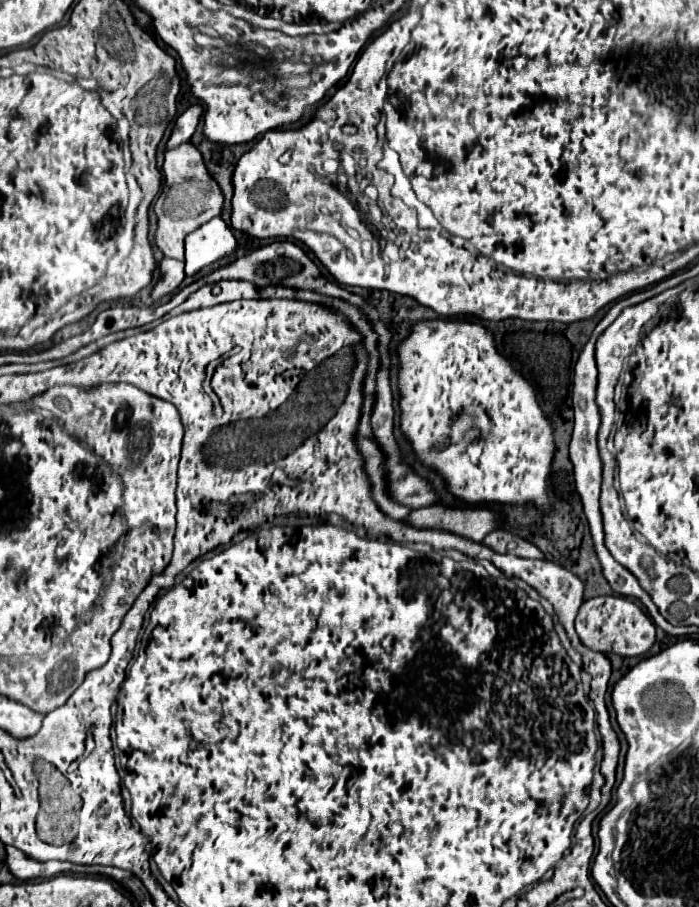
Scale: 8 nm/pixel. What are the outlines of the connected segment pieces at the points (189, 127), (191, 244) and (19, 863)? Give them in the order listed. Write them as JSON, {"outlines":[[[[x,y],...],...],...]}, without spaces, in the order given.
{"outlines":[[[[199,104],[189,106],[189,108],[175,120],[175,126],[173,126],[171,136],[169,136],[167,144],[165,144],[165,150],[177,148],[179,144],[187,142],[187,140],[193,136],[195,128],[197,128],[197,124],[199,124],[199,120],[201,120],[201,114],[203,114],[203,108],[201,108]]],[[[221,216],[199,226],[185,238],[185,274],[193,276],[203,266],[237,250],[237,240]]],[[[5,846],[5,852],[7,852],[7,866],[11,870],[11,874],[19,880],[33,880],[33,878],[39,878],[43,874],[43,862],[37,862],[29,856],[25,856],[21,850],[13,848],[13,846]]]]}

